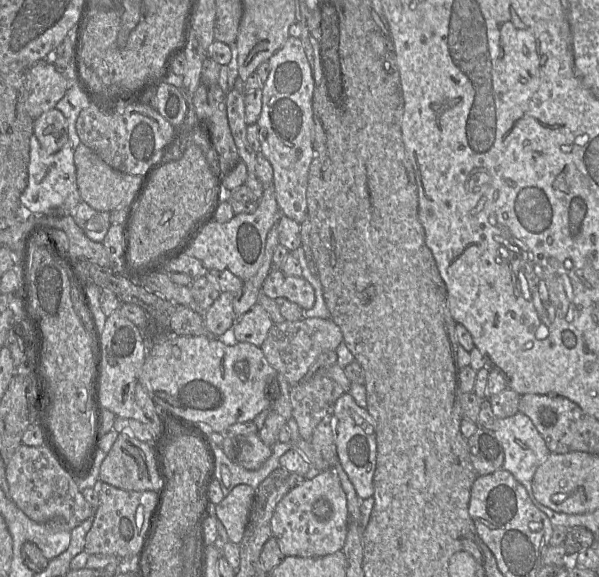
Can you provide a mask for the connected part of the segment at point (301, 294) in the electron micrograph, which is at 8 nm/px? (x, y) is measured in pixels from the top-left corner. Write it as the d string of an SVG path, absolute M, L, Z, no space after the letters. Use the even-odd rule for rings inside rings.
M281 270L271 271L262 285L262 291L270 298L284 297L303 310L314 306L315 291L303 277L289 276Z

